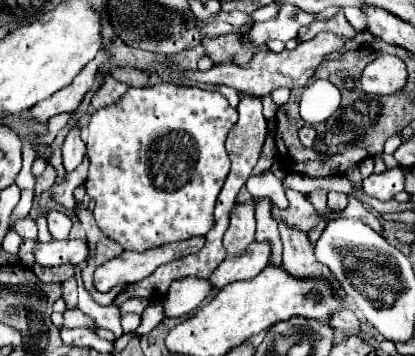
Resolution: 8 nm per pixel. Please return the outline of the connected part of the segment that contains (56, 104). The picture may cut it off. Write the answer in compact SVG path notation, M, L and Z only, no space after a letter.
M100 51L96 61L86 65L82 69L82 73L78 73L74 77L74 81L66 87L66 89L60 89L56 91L52 97L48 97L46 101L40 101L38 105L34 105L34 109L28 111L28 117L32 121L38 121L38 123L48 123L50 117L58 115L58 113L70 113L78 107L78 103L82 101L82 97L86 95L86 91L92 87L94 83L94 75L96 75L96 69L108 61L108 53L106 51Z

